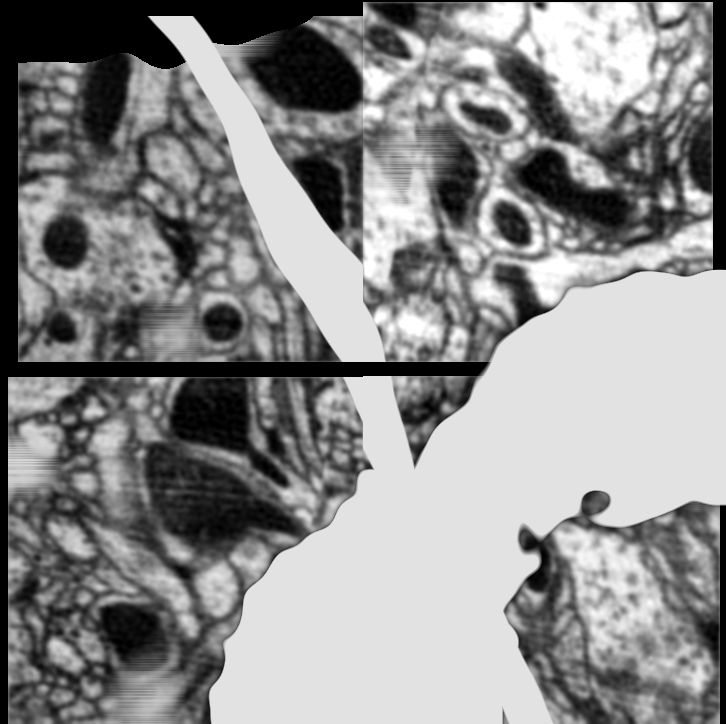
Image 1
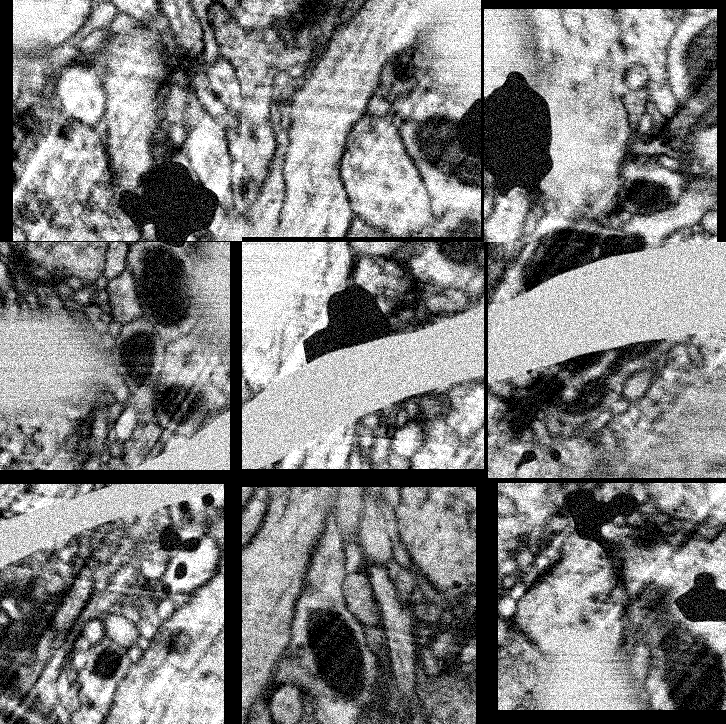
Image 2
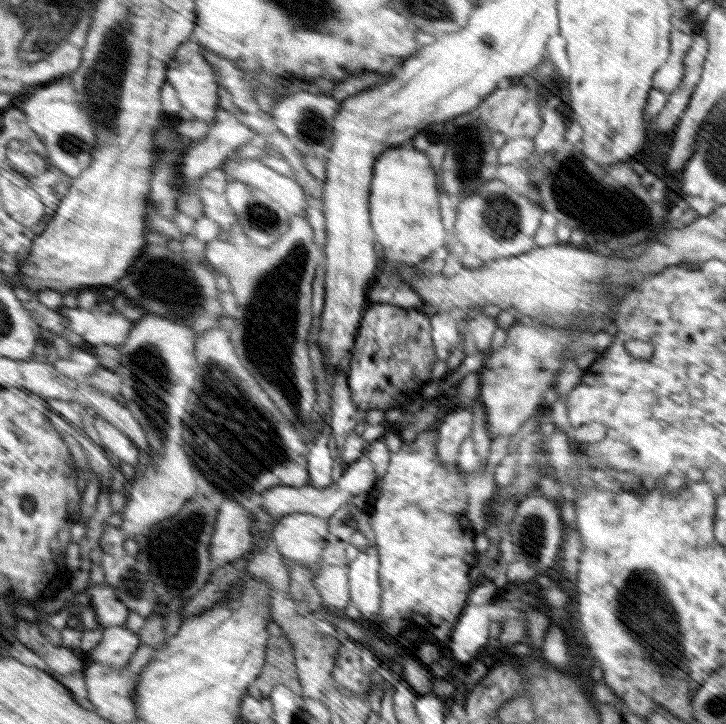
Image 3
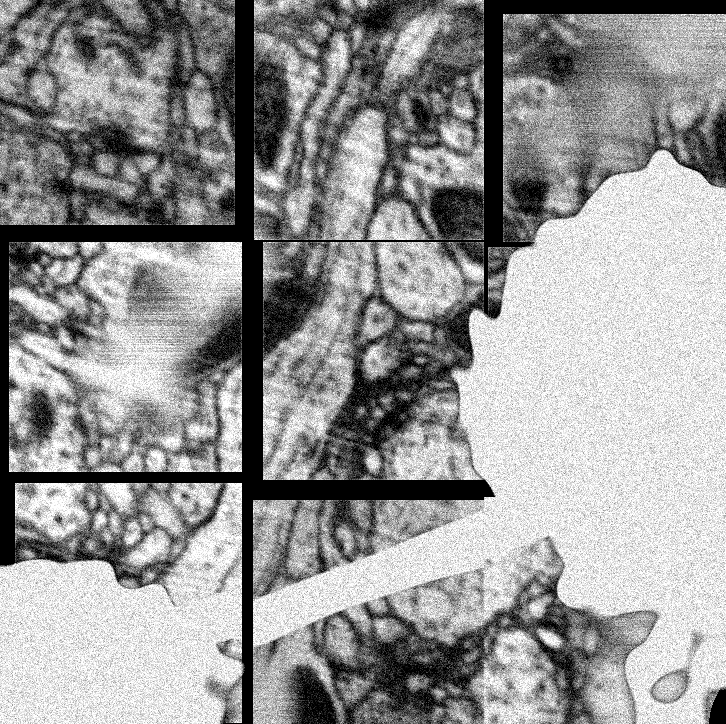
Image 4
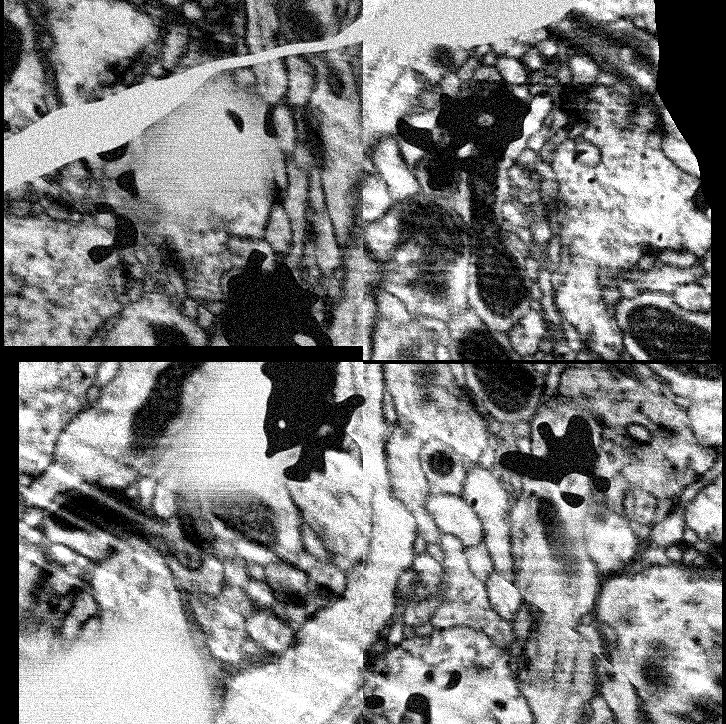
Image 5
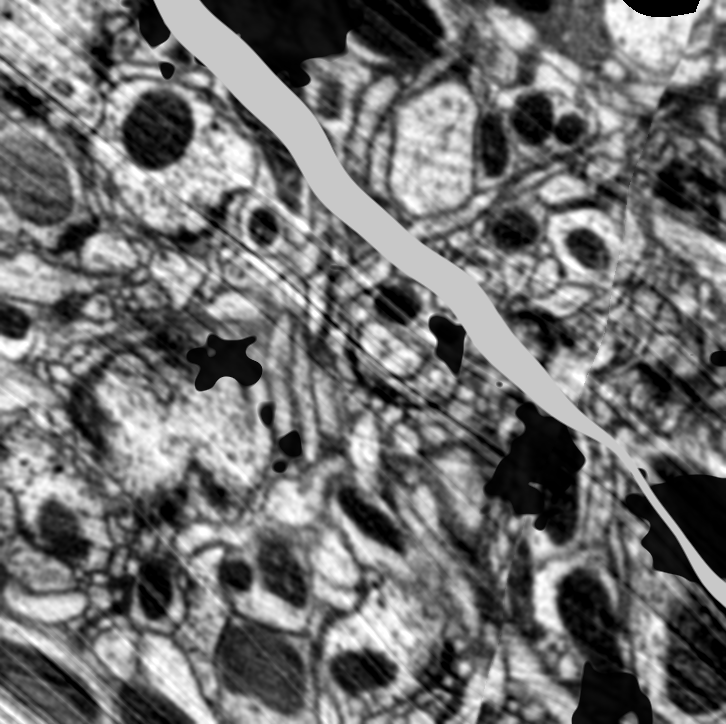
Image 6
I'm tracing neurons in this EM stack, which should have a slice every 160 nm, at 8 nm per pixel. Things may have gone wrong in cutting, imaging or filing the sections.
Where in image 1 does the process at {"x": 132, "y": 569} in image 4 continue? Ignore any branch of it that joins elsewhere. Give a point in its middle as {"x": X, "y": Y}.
{"x": 219, "y": 587}

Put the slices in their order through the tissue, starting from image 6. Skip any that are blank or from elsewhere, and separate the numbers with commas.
6, 1, 3, 5, 2, 4

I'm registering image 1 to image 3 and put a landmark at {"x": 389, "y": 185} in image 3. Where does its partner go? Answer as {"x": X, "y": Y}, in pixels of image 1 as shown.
{"x": 373, "y": 227}

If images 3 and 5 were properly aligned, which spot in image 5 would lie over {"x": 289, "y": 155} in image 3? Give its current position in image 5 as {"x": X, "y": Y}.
{"x": 438, "y": 549}

